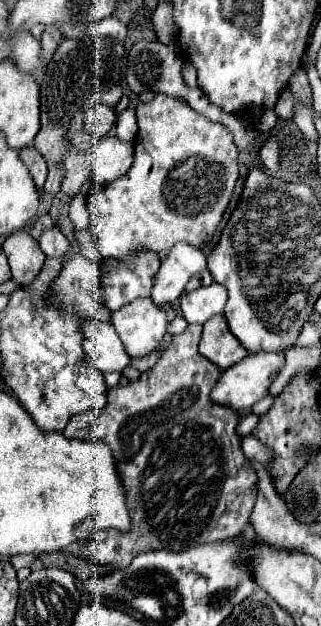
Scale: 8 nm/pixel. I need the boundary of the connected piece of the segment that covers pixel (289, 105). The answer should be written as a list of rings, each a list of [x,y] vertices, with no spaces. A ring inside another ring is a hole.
[[[285,89],[285,93],[281,93],[281,97],[275,105],[275,113],[283,119],[293,119],[295,117],[297,107],[295,107],[295,97],[293,97],[291,89]]]

